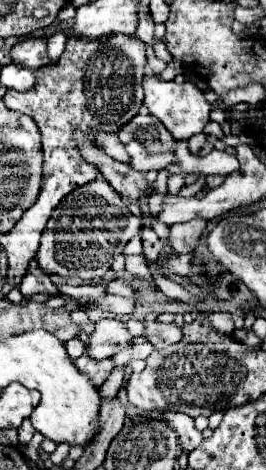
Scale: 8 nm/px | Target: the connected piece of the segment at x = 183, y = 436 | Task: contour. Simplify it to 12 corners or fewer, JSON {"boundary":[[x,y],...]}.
{"boundary":[[163,411],[163,421],[177,431],[183,451],[203,441],[185,413]]}

